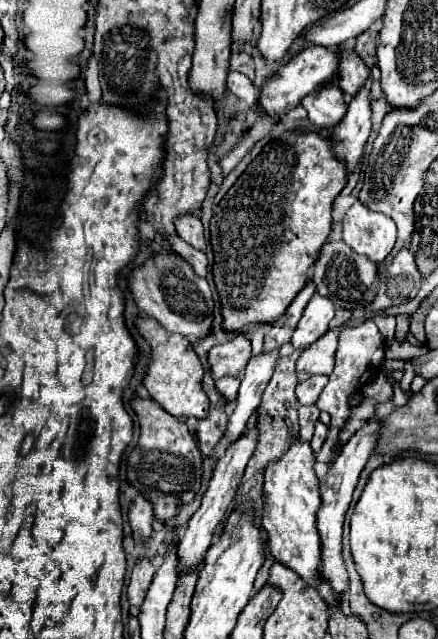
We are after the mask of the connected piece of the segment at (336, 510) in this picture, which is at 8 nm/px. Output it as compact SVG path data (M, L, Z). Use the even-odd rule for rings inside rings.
M368 419L362 429L358 429L352 439L342 447L340 455L328 469L328 475L320 479L320 493L322 493L322 507L318 511L318 531L322 539L322 565L320 565L320 575L332 585L336 593L344 593L348 587L348 573L342 561L342 523L344 515L348 511L348 505L352 501L354 487L358 483L360 471L368 463L368 457L372 455L372 449L376 449L376 433L380 433L382 423L378 419Z

